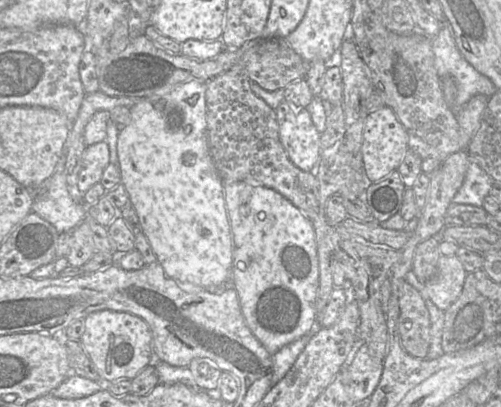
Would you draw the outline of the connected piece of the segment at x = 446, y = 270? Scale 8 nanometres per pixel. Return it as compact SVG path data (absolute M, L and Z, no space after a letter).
M456 255L441 256L435 276L425 283L430 300L446 311L460 296L468 272Z

